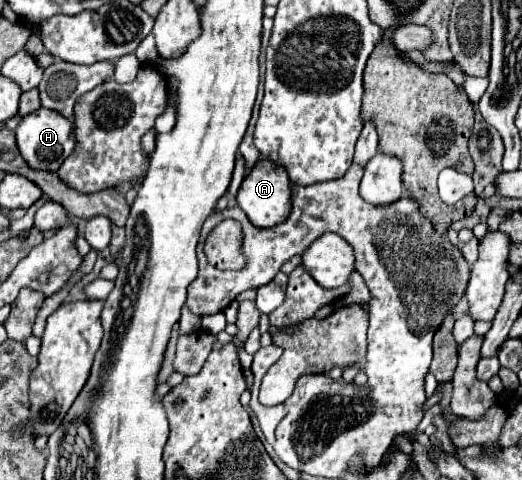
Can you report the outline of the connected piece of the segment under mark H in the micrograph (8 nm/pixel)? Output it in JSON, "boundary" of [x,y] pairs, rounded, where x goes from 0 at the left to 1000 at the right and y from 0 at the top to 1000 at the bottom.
{"boundary":[[[73,225],[69,233],[61,233],[38,250],[38,258],[31,267],[31,300],[34,300],[42,329],[50,333],[50,342],[57,350],[103,358],[100,346],[115,346],[142,313],[146,288],[142,288],[138,271],[142,271],[138,254],[126,250],[119,238],[111,238],[107,229]]]}

